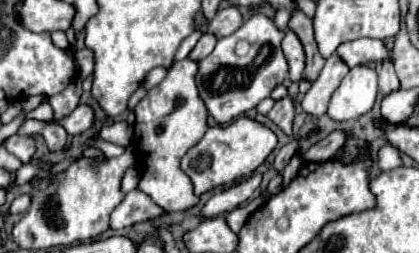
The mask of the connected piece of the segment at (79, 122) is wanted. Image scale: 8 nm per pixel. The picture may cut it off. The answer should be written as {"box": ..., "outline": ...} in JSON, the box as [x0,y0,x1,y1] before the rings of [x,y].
{"box":[51,106,95,136],"outline":[[[77,106],[69,116],[61,118],[61,120],[53,118],[51,122],[63,126],[67,130],[67,134],[75,136],[75,134],[83,134],[85,130],[89,130],[93,126],[93,122],[95,122],[95,116],[93,116],[91,106]]]}

